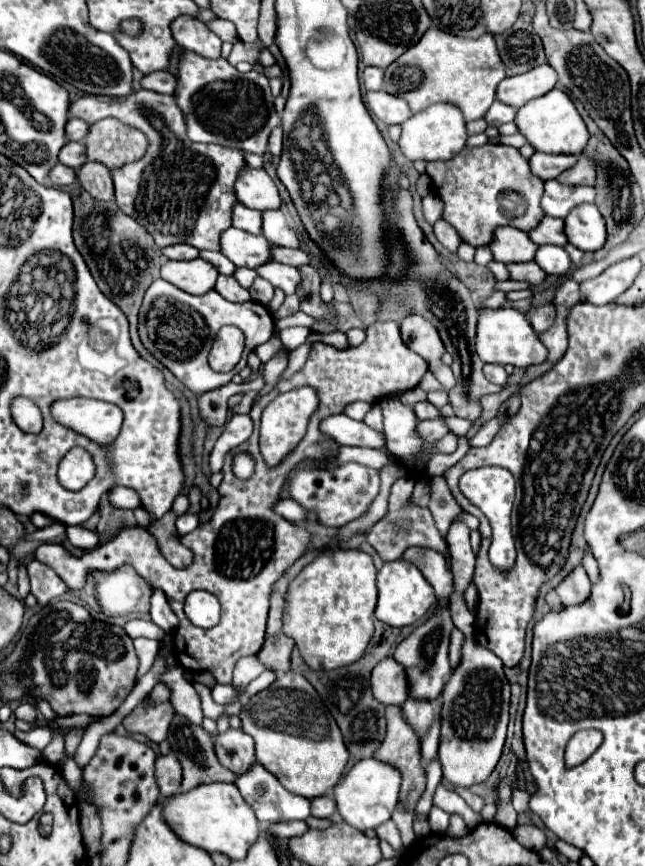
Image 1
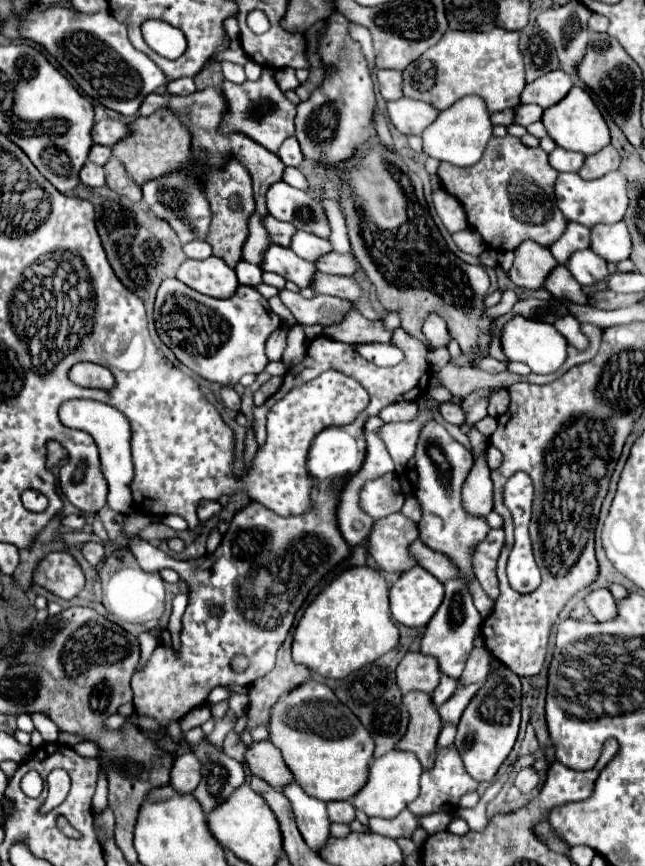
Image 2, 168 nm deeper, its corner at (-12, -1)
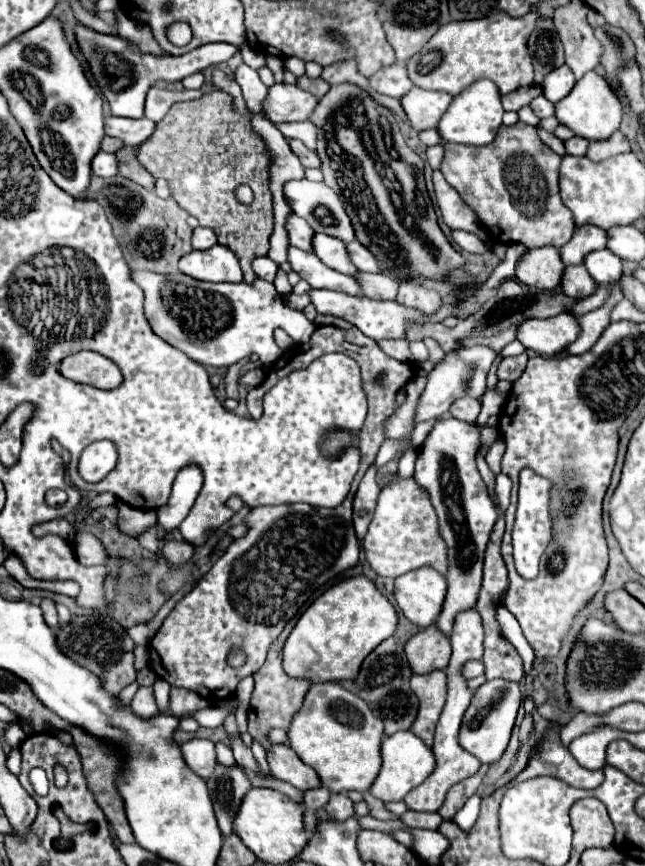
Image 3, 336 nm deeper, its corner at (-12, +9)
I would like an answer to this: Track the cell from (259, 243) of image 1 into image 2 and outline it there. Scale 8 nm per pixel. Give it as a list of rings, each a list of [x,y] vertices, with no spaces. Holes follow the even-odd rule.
[[[270,244],[268,246],[268,250],[264,252],[260,268],[264,272],[276,272],[276,274],[284,276],[286,280],[294,282],[300,288],[310,286],[312,276],[316,272],[316,268],[314,268],[312,262],[302,260],[290,248],[282,248],[278,244]]]

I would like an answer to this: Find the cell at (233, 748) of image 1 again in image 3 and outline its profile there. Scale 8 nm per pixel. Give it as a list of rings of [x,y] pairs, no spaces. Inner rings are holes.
[[[274,744],[268,752],[268,764],[270,764],[270,774],[274,778],[290,782],[294,788],[302,792],[322,786],[316,770],[304,764],[290,746]]]

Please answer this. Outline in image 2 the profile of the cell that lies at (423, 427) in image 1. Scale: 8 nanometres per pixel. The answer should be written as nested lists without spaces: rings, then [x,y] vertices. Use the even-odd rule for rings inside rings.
[[[474,390],[472,394],[468,394],[464,400],[462,400],[462,410],[466,412],[466,420],[464,420],[464,426],[474,426],[478,420],[486,418],[486,396],[490,394],[492,390]]]

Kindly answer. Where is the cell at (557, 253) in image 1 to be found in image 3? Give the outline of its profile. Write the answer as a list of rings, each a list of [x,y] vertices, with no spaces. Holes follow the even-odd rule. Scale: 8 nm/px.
[[[598,250],[588,254],[584,266],[588,268],[590,276],[600,284],[618,282],[618,278],[622,278],[622,260],[610,250]]]

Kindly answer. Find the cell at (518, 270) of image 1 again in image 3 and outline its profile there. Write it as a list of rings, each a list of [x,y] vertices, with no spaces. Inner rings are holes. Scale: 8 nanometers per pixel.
[[[568,266],[562,276],[562,292],[570,298],[586,298],[598,290],[598,284],[592,280],[584,266]]]

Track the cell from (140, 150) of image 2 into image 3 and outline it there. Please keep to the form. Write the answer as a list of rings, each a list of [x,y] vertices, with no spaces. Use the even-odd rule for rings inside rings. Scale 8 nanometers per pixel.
[[[210,92],[198,100],[176,102],[166,118],[156,124],[154,134],[138,148],[140,164],[156,178],[164,178],[170,188],[174,200],[192,216],[198,218],[200,226],[212,228],[218,236],[218,244],[228,246],[236,258],[240,260],[244,282],[254,282],[256,274],[250,262],[258,256],[268,254],[268,240],[274,228],[274,214],[272,214],[272,194],[270,194],[270,152],[262,138],[252,130],[250,118],[238,114],[234,110],[234,100],[226,92]],[[238,186],[250,186],[254,190],[252,204],[240,204],[236,200]]]

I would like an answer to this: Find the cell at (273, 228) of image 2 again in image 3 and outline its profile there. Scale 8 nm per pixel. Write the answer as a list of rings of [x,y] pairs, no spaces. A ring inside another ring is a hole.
[[[292,216],[286,224],[288,228],[288,238],[290,238],[290,244],[296,246],[296,248],[302,248],[302,250],[308,250],[312,252],[312,238],[314,238],[314,230],[310,228],[310,224],[298,216]]]

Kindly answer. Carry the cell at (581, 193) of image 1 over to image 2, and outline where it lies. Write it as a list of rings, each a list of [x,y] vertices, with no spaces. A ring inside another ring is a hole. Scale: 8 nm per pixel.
[[[614,170],[608,172],[606,176],[598,180],[582,180],[578,174],[560,174],[556,180],[556,202],[566,220],[580,222],[588,228],[606,222],[618,222],[622,220],[626,206],[628,206],[628,196],[626,196],[626,178]]]

